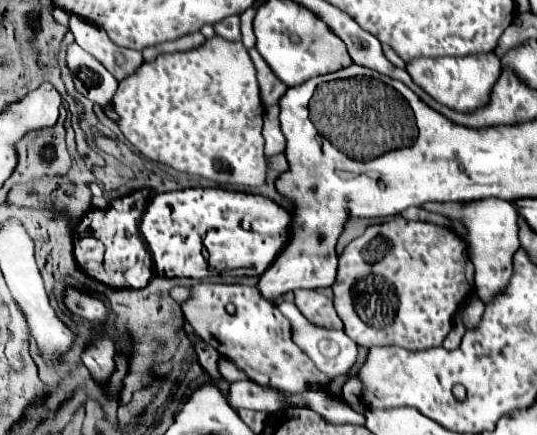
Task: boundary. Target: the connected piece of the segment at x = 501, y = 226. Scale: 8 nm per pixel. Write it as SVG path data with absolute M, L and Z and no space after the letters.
M489 198L489 200L479 200L479 202L469 202L469 204L455 204L455 202L445 202L445 204L425 204L423 206L429 212L447 216L451 220L457 220L467 228L465 240L467 240L467 252L471 252L471 260L475 264L475 288L477 294L483 302L489 302L501 288L511 278L511 260L513 254L519 250L519 226L517 226L517 214L511 208L509 202L499 200L499 198Z

